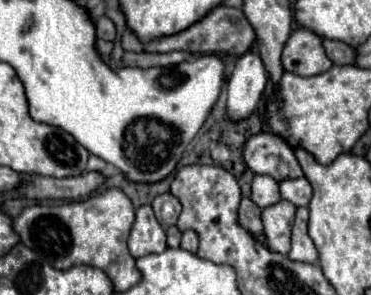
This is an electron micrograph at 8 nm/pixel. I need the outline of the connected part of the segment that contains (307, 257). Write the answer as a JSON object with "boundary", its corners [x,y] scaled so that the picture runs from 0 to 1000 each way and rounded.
{"boundary":[[[806,702],[790,756],[779,878],[817,885],[817,892],[854,892],[854,844],[827,790],[827,736],[833,736],[833,715],[822,702]]]}

